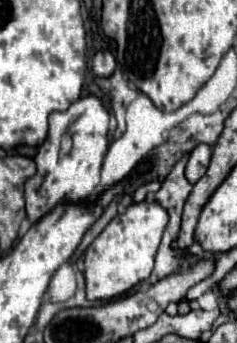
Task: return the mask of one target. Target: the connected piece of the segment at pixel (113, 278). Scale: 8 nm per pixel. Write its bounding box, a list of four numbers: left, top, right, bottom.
[84,203,168,301]

